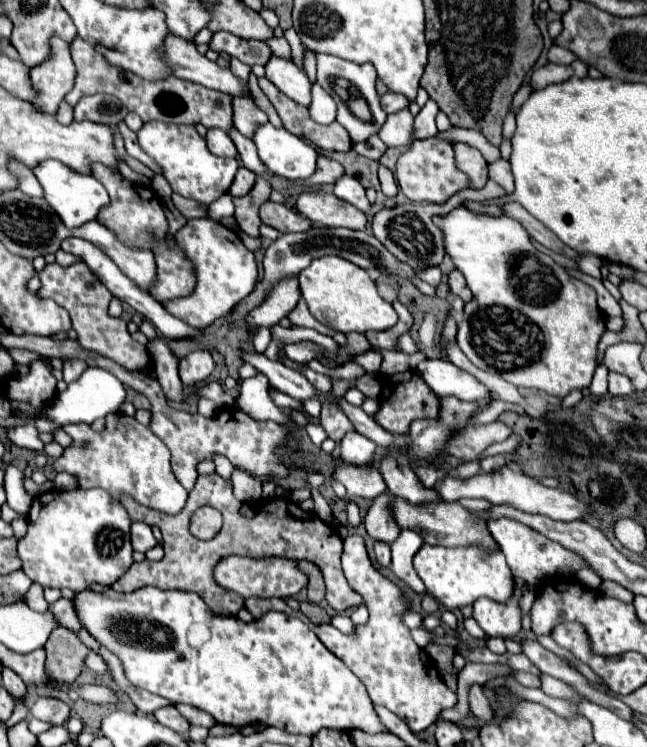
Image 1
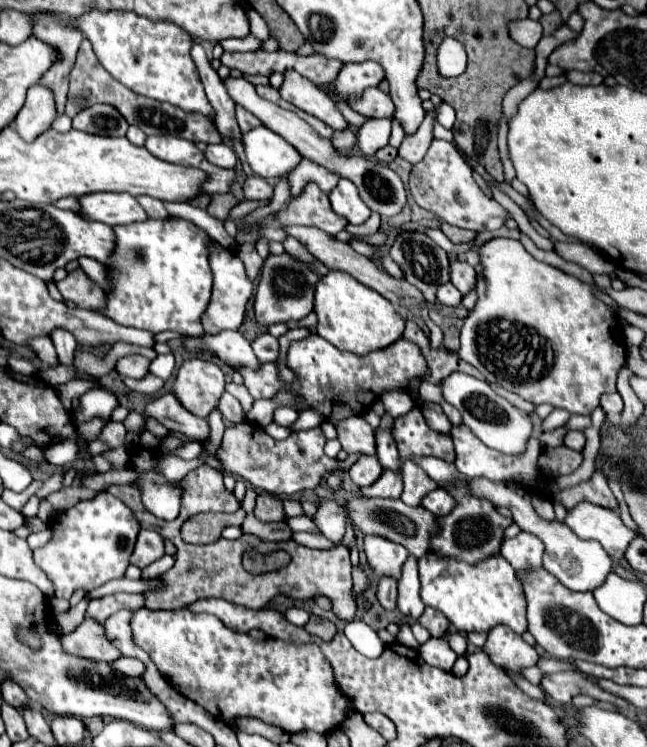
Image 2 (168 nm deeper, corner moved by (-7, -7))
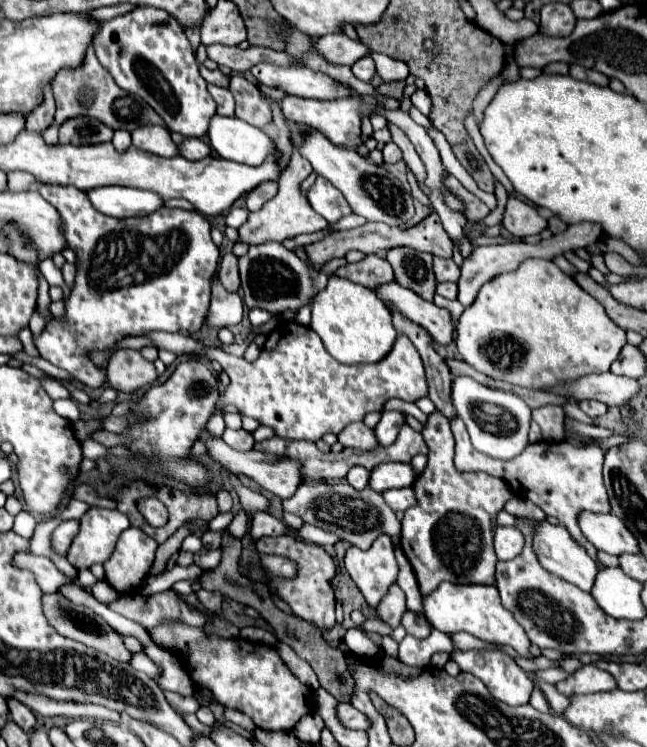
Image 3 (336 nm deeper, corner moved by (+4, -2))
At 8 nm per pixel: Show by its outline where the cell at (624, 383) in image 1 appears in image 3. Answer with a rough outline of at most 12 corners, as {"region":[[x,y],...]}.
{"region":[[584,400],[580,408],[590,418],[606,414],[608,406]]}

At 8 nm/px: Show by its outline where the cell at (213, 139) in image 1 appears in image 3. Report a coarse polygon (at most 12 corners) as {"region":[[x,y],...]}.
{"region":[[184,138],[178,144],[186,160],[202,160],[210,146],[200,138]]}

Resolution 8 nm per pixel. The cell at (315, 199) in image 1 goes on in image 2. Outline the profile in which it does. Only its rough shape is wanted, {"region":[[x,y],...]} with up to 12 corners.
{"region":[[309,183],[279,211],[281,225],[319,227],[337,235],[347,219]]}

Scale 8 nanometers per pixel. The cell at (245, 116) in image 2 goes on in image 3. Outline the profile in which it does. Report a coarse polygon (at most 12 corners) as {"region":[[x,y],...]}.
{"region":[[208,84],[216,114],[234,116],[234,98],[228,88]]}

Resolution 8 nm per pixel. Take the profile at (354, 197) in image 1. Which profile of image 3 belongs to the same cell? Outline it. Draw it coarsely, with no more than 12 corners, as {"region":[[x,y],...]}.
{"region":[[316,176],[306,194],[330,224],[352,210],[326,178]]}

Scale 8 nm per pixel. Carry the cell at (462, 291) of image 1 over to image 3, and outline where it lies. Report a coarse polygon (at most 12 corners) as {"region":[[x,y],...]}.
{"region":[[434,258],[436,282],[456,282],[460,268],[454,260]]}

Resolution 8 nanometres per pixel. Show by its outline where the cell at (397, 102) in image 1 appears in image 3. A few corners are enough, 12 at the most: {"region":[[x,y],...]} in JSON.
{"region":[[262,62],[250,74],[300,98],[348,96],[326,74],[306,66]]}

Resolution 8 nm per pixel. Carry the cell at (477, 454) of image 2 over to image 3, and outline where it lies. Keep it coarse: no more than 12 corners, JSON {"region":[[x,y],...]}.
{"region":[[452,420],[456,468],[506,480],[568,528],[598,570],[580,510],[610,512],[604,452],[528,444],[508,462],[472,448]]}

